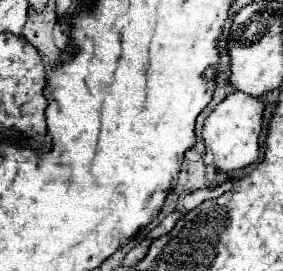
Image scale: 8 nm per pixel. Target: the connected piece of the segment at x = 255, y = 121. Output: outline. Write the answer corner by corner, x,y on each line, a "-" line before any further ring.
233,91
215,107
215,111
205,119
201,135
207,151
213,155
211,163
215,165
217,171
231,173
257,163
261,121
263,121
263,101
251,99
241,91

